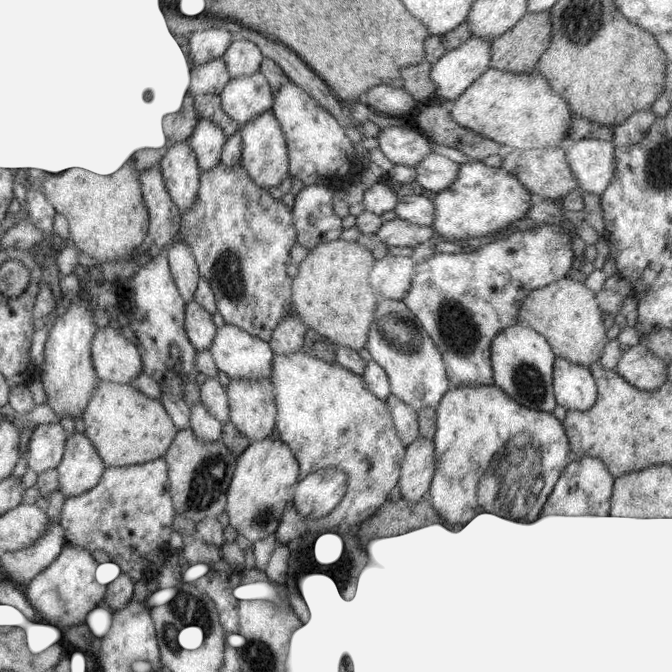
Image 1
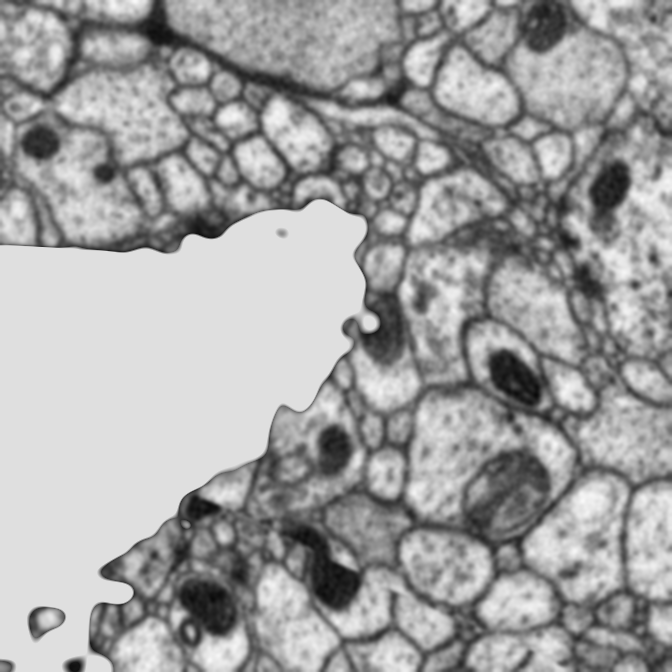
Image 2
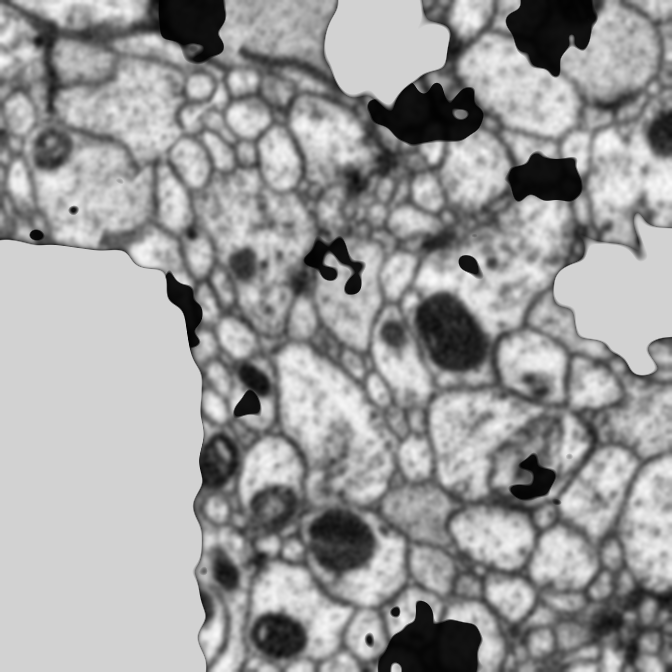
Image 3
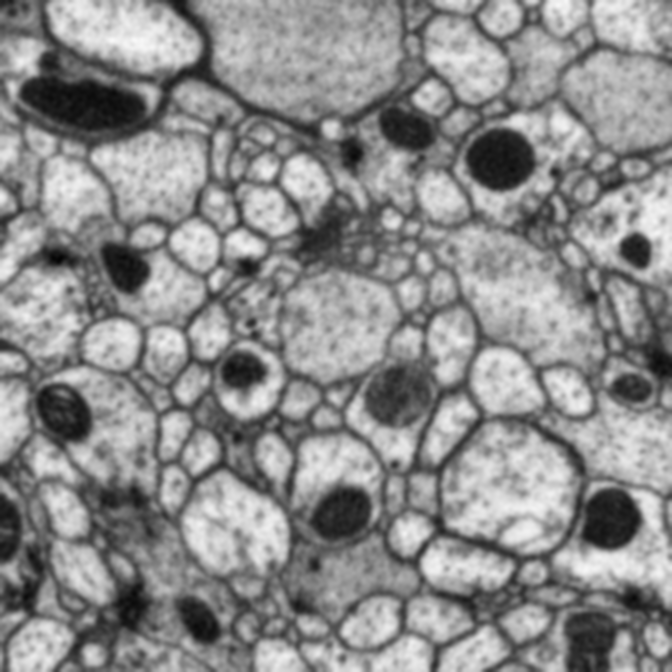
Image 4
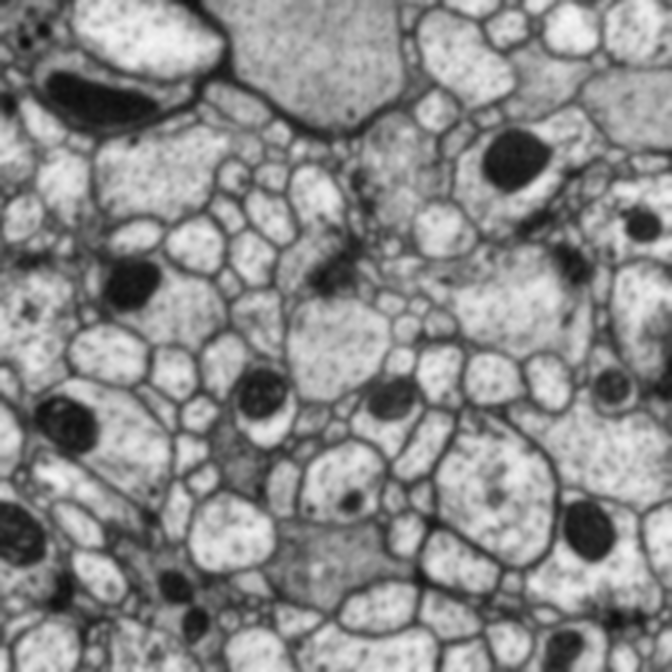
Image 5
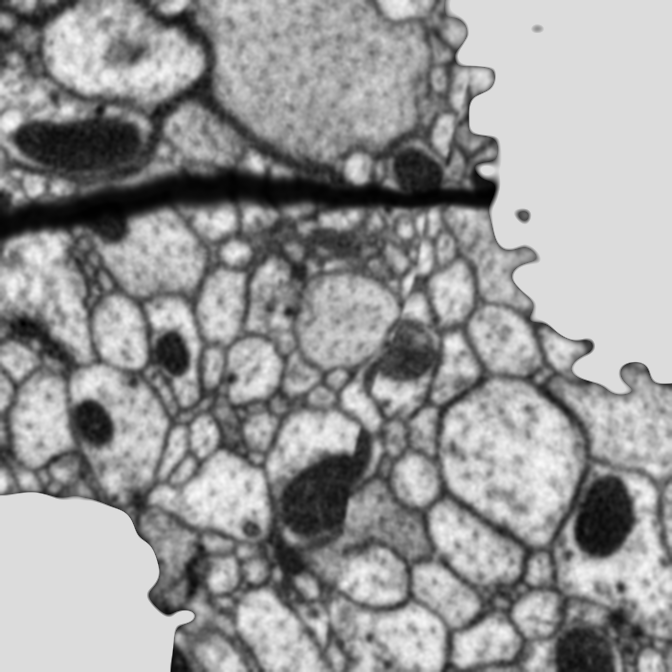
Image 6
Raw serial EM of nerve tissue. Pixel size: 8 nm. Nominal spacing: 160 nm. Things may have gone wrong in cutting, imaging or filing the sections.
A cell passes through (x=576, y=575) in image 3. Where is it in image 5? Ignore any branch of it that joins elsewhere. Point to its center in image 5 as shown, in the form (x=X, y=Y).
(x=510, y=642)

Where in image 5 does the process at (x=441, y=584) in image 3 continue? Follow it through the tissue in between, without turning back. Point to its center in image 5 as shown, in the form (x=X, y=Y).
(x=450, y=620)

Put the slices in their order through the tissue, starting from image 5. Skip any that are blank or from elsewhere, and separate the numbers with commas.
5, 4, 6, 2, 1, 3

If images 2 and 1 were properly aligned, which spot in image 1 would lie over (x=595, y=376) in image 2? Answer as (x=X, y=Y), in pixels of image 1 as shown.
(x=594, y=370)

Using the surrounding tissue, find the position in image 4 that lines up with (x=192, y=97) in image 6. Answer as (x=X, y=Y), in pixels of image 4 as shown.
(x=187, y=66)

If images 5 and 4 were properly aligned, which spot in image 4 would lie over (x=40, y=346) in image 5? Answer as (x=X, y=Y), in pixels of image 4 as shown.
(x=53, y=341)

